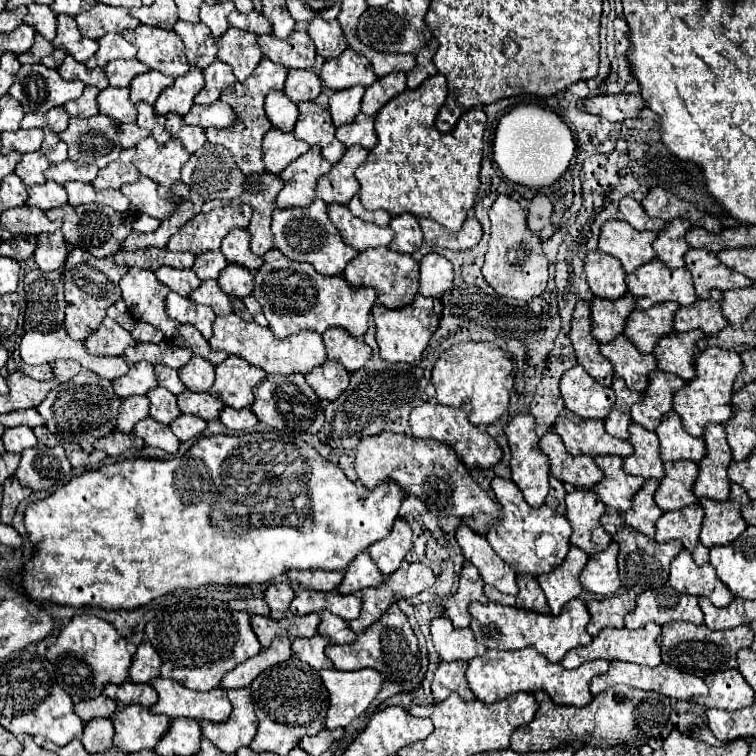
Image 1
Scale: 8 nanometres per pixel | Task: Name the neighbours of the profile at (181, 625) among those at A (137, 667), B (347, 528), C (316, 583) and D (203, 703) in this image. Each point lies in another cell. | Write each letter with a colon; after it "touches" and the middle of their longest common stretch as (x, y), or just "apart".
A: touches (157, 652)
B: touches (220, 584)
C: apart
D: touches (186, 685)

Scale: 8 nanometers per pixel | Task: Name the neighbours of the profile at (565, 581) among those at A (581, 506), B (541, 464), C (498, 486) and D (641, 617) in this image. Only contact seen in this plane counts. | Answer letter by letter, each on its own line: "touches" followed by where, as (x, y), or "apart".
A: touches (580, 548)
B: apart
C: touches (557, 565)
D: apart

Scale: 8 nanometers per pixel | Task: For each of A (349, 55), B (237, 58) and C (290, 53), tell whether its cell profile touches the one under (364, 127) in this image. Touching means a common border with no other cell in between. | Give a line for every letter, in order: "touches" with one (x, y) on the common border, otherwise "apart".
A: apart
B: apart
C: apart

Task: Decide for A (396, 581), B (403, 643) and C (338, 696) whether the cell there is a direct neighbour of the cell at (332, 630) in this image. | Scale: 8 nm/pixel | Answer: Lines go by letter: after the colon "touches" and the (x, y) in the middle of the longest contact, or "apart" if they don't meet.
A: touches (352, 629)
B: touches (345, 643)
C: apart

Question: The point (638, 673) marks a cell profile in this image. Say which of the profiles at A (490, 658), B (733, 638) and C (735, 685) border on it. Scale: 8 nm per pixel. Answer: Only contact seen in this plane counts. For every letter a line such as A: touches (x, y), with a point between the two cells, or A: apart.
A: touches (597, 675)
B: touches (682, 670)
C: touches (707, 688)

